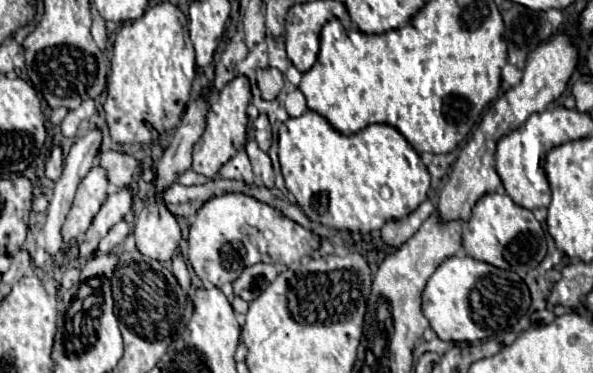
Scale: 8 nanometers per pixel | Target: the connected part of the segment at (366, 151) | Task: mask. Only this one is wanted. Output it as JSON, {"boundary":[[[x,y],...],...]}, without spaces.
{"boundary":[[[305,111],[301,117],[289,117],[281,131],[279,131],[279,161],[281,161],[281,171],[283,171],[283,177],[285,177],[285,185],[287,189],[293,193],[293,197],[297,199],[297,203],[303,207],[305,215],[311,219],[311,221],[317,221],[321,225],[327,225],[331,229],[339,229],[339,231],[379,231],[387,221],[391,219],[401,219],[401,217],[407,217],[413,209],[419,207],[419,203],[423,203],[427,199],[427,191],[429,191],[429,171],[427,167],[421,163],[420,155],[405,141],[405,137],[391,125],[369,125],[365,127],[363,131],[355,133],[355,135],[341,135],[339,131],[335,131],[327,119],[323,119],[319,113],[315,111]]]}

